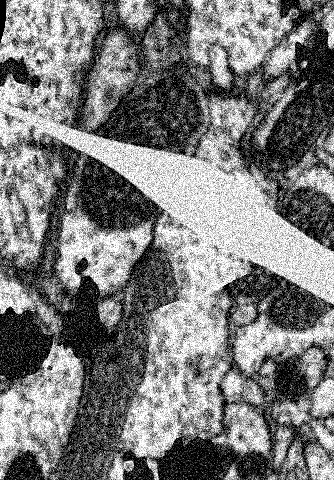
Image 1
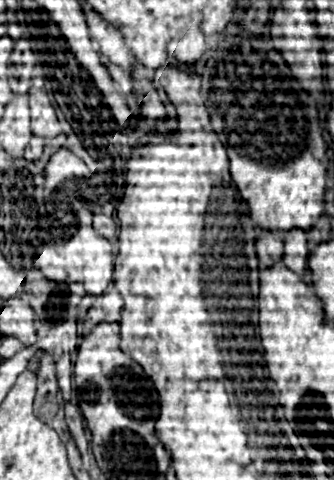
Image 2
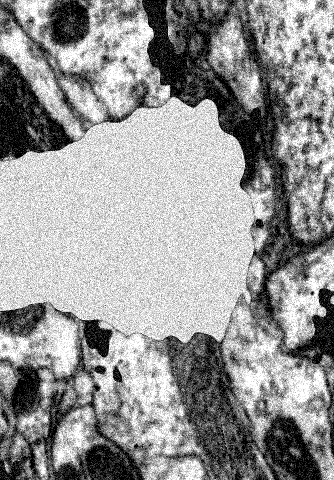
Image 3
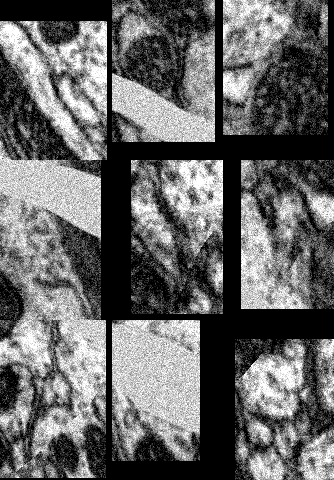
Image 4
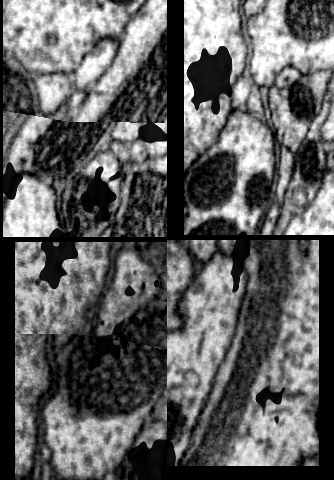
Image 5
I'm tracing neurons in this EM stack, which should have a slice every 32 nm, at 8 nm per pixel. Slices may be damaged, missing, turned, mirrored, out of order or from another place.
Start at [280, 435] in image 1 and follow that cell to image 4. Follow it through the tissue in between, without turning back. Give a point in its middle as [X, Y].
[19, 456]

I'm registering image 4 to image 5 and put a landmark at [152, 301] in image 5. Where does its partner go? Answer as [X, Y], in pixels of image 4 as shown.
[317, 40]

